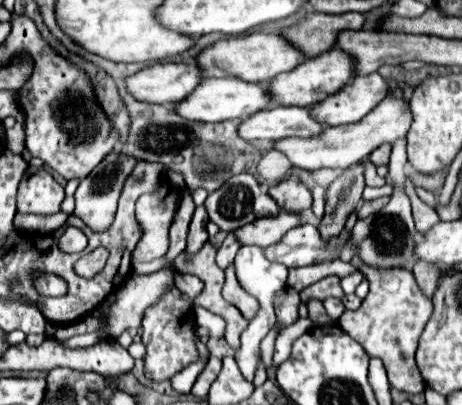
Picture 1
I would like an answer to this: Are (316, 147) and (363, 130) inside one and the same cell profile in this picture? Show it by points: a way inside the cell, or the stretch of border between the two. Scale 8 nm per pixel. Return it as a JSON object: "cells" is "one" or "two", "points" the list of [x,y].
{"cells":"one","points":[[333,153]]}

